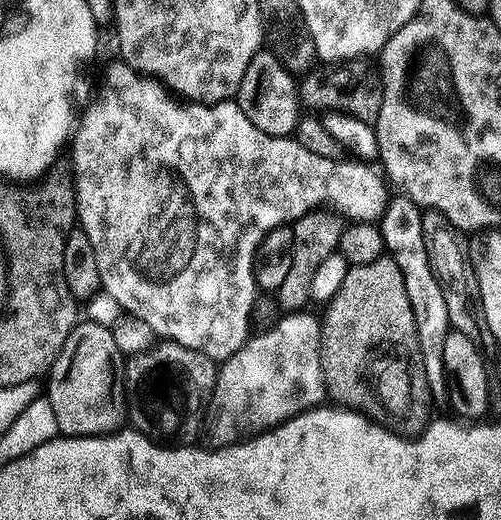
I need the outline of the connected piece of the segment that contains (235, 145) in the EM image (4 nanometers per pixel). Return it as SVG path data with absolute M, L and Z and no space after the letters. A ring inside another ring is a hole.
M116 60L116 63L109 68L108 75L104 78L104 92L85 112L84 119L81 122L79 119L70 138L71 146L70 161L76 175L78 226L86 232L86 236L90 236L90 245L93 246L94 256L98 260L98 276L103 293L105 295L108 293L121 306L120 310L124 314L132 314L144 320L156 336L202 352L213 360L234 356L234 352L242 349L250 337L250 327L253 325L252 306L258 297L254 260L260 241L265 238L269 230L289 225L306 212L317 209L323 204L329 204L341 215L356 222L375 223L384 215L390 197L385 179L379 173L376 175L368 167L371 165L360 160L326 160L322 156L314 156L314 152L306 152L306 148L302 148L302 144L296 141L295 137L266 136L262 128L254 128L254 124L246 120L246 112L242 112L239 102L235 100L216 102L213 106L180 103L173 100L169 91L156 79L141 76L122 60Z

